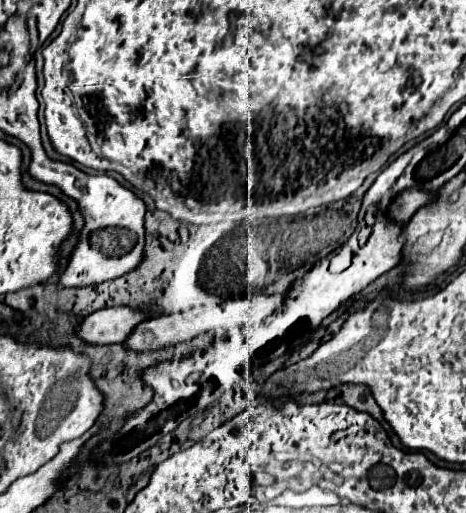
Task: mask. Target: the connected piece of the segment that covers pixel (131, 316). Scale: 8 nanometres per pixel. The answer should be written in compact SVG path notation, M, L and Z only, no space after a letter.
M106 307L84 317L76 327L76 335L88 345L114 345L122 343L144 319L146 313L130 307Z

